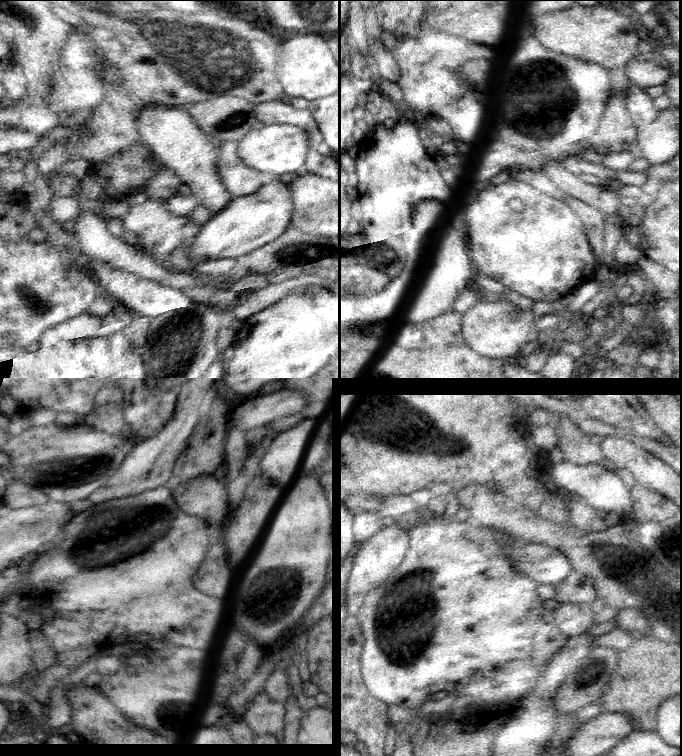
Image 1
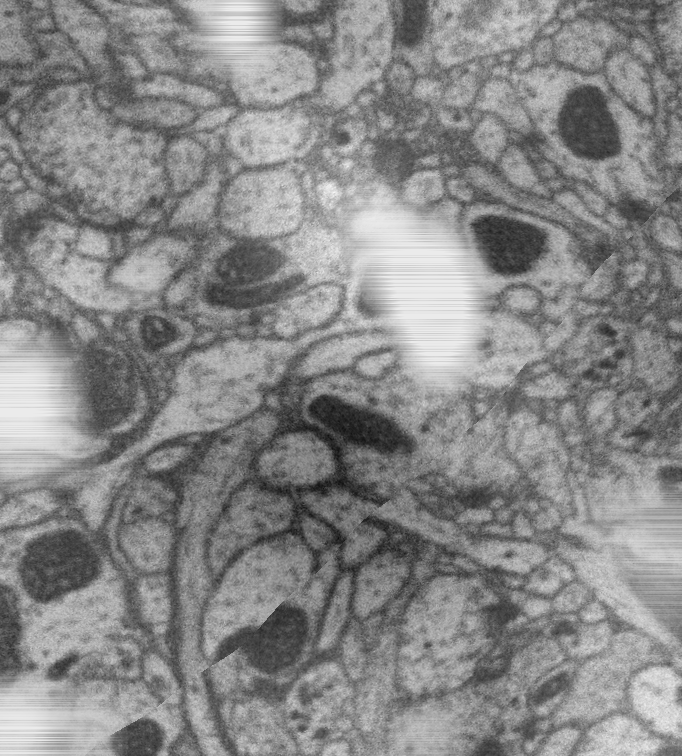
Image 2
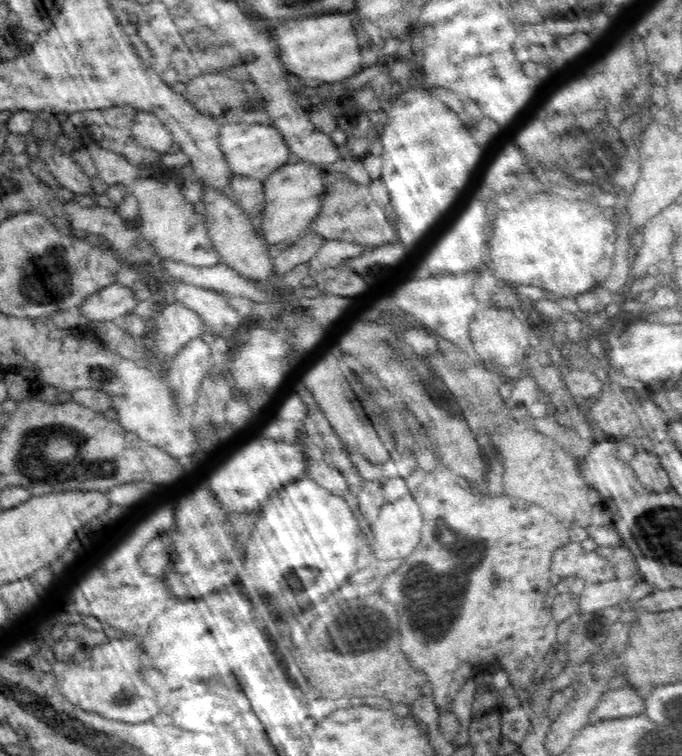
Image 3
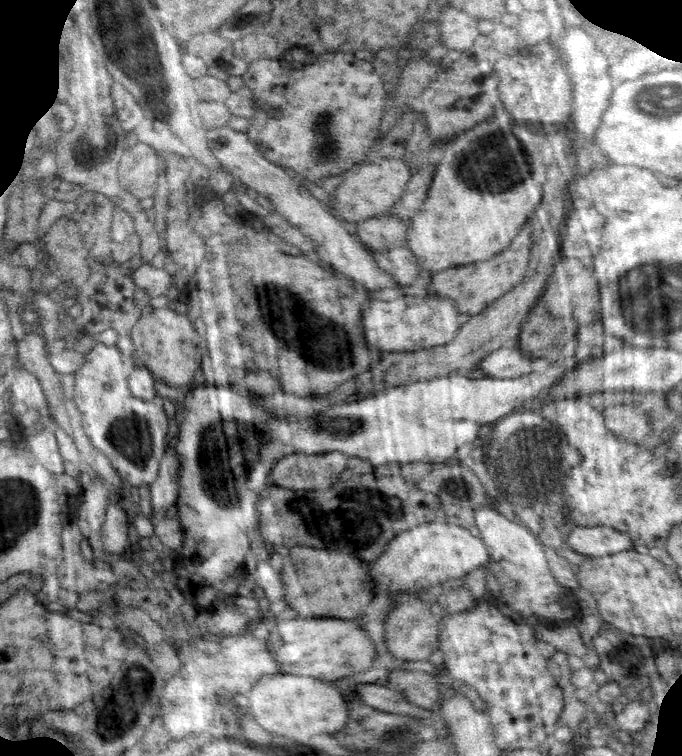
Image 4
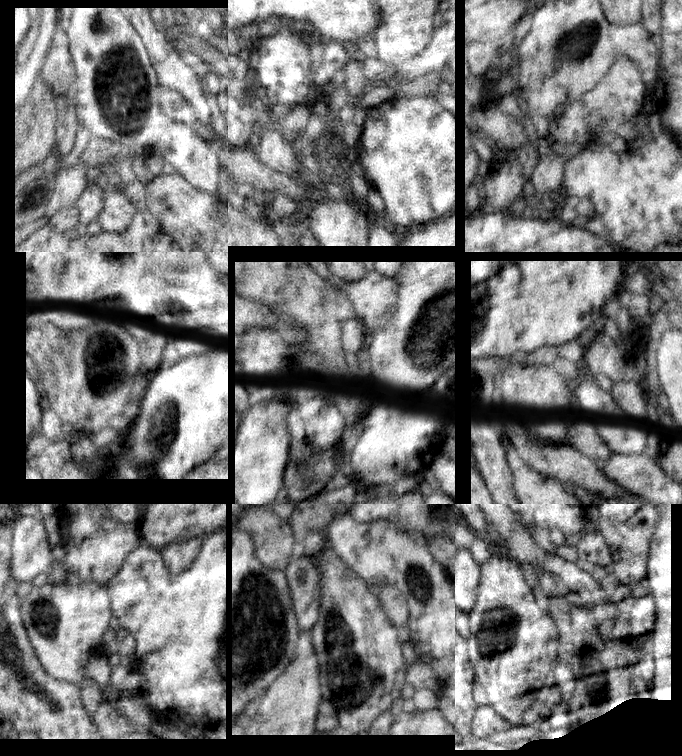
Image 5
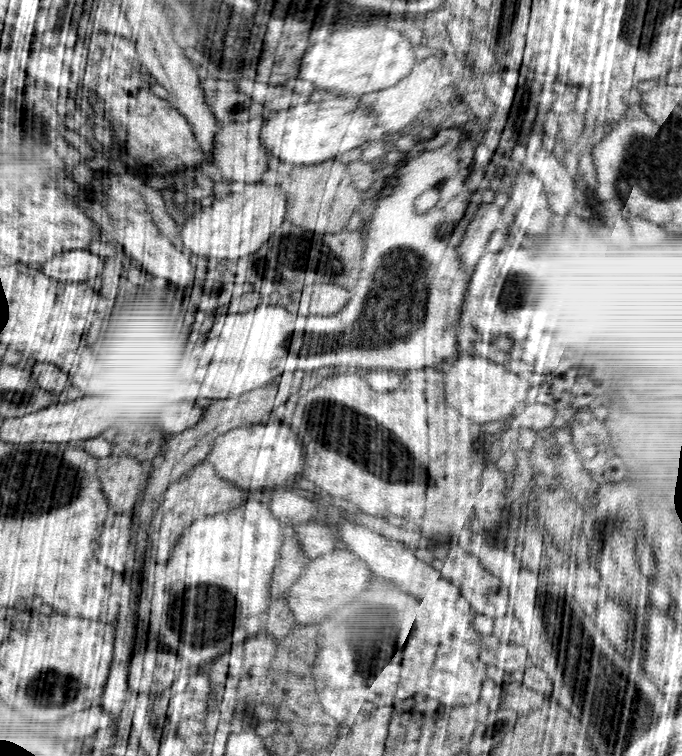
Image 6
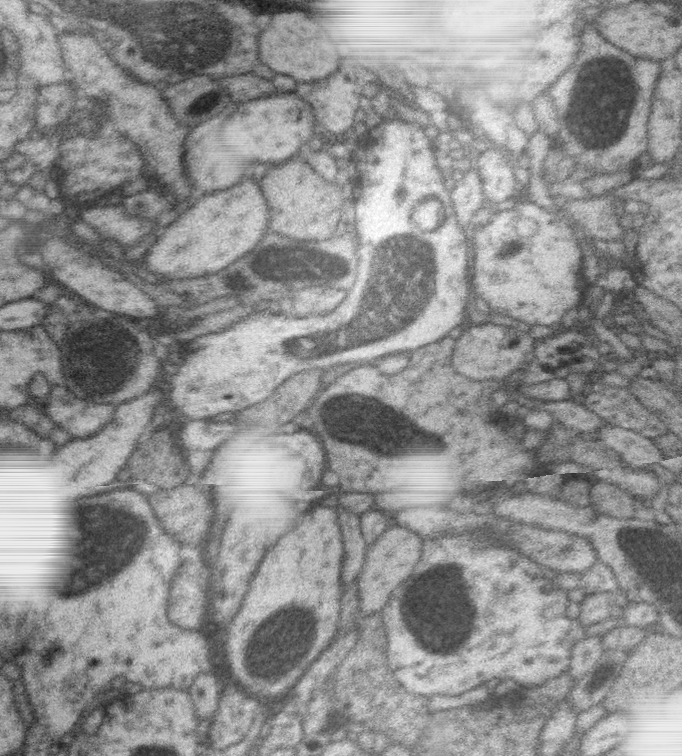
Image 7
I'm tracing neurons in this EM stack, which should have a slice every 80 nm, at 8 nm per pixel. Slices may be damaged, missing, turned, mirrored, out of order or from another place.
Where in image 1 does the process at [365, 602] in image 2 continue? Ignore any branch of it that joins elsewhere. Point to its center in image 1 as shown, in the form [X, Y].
[378, 558]

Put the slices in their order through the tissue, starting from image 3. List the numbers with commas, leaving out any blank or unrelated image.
3, 5, 1, 7, 6, 4, 2

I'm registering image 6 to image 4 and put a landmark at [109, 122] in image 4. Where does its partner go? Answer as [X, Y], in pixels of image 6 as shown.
[604, 582]

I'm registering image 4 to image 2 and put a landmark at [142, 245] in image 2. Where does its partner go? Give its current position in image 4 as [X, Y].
[465, 568]

